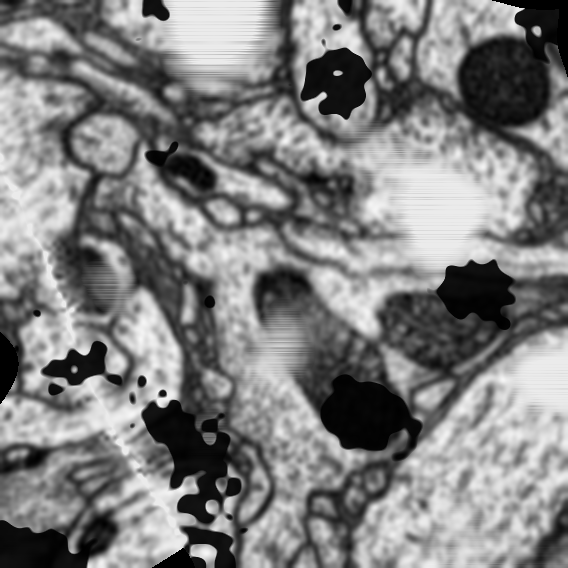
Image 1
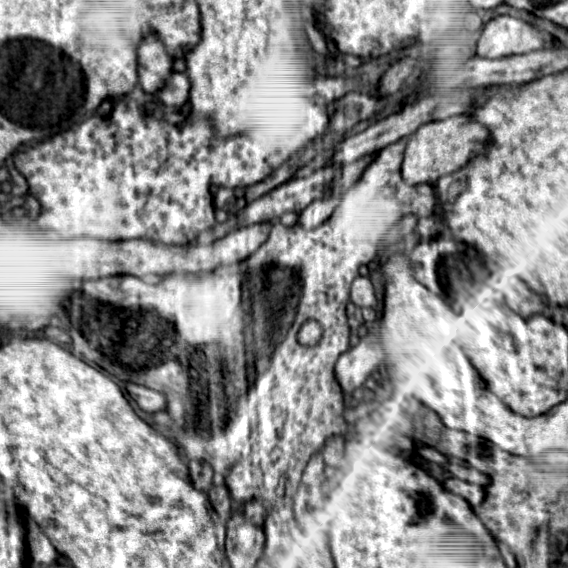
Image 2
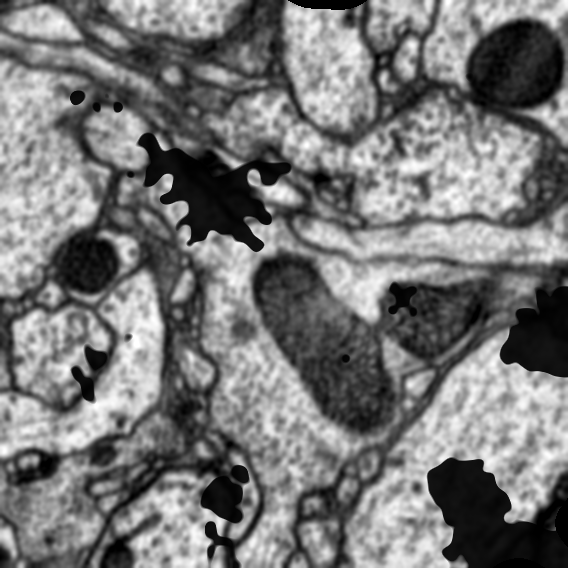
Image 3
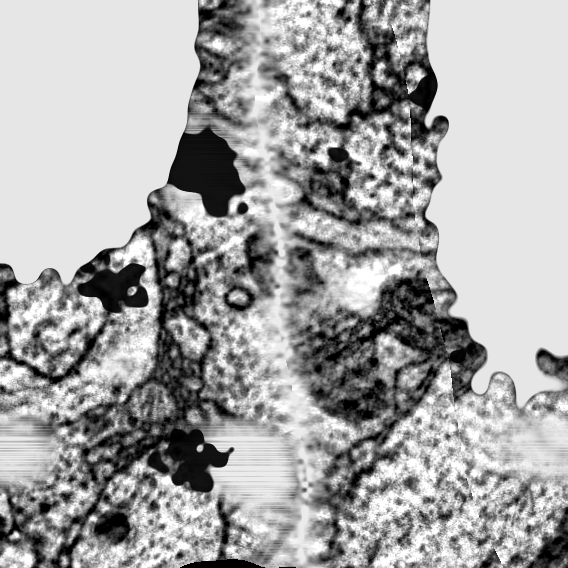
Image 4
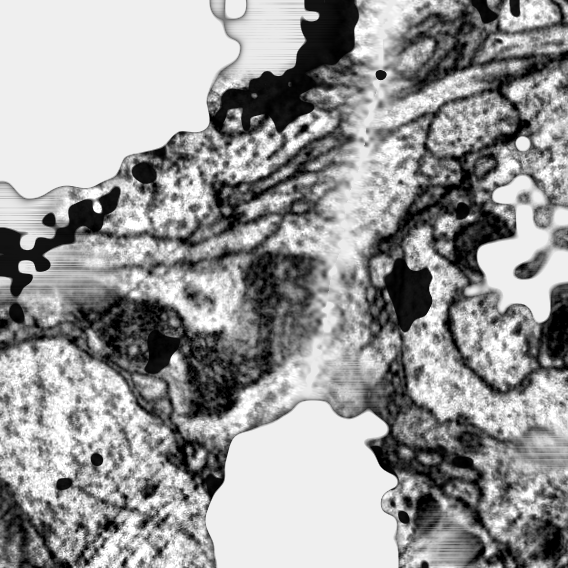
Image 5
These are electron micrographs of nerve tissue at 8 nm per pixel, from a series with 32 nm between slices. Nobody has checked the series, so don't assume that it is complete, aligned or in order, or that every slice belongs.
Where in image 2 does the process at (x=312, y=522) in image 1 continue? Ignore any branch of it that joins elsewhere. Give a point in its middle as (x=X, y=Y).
(x=243, y=546)

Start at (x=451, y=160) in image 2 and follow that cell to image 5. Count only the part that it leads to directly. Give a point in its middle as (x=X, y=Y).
(x=464, y=126)

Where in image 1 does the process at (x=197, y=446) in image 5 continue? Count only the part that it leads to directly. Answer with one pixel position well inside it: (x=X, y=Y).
(x=374, y=479)

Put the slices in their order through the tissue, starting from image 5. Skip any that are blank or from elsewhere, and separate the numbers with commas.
5, 2, 4, 3, 1

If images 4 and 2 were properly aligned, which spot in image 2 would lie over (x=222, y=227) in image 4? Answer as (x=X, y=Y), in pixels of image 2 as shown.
(x=323, y=267)

